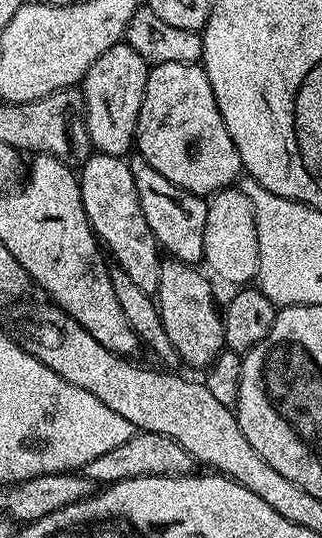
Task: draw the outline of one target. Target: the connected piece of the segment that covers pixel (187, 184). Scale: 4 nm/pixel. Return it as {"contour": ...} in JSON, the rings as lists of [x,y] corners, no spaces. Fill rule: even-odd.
{"contour":[[[164,62],[149,69],[138,115],[136,152],[146,159],[152,170],[160,170],[168,182],[203,198],[231,187],[239,179],[238,172],[243,171],[240,154],[228,134],[228,126],[224,126],[224,118],[220,118],[212,86],[201,63]]]}

